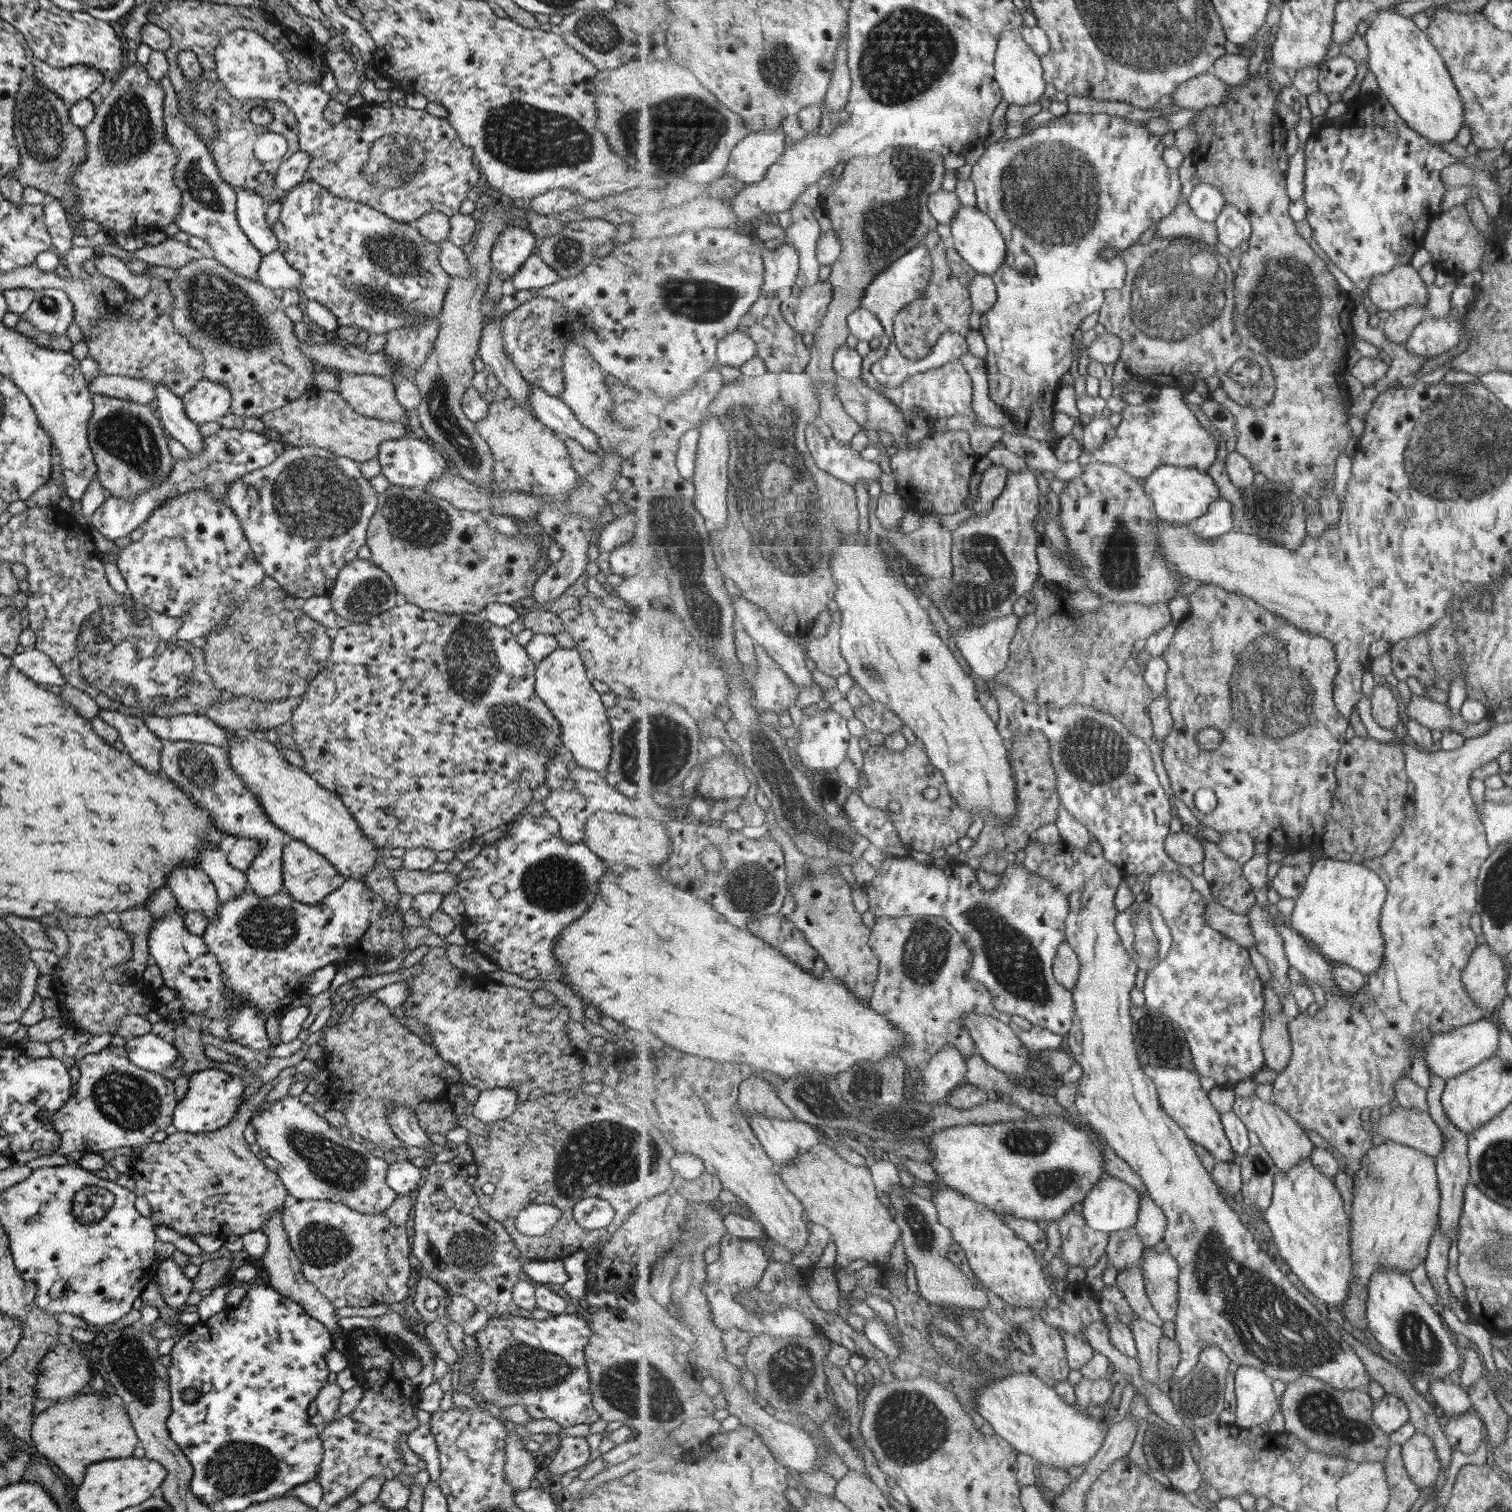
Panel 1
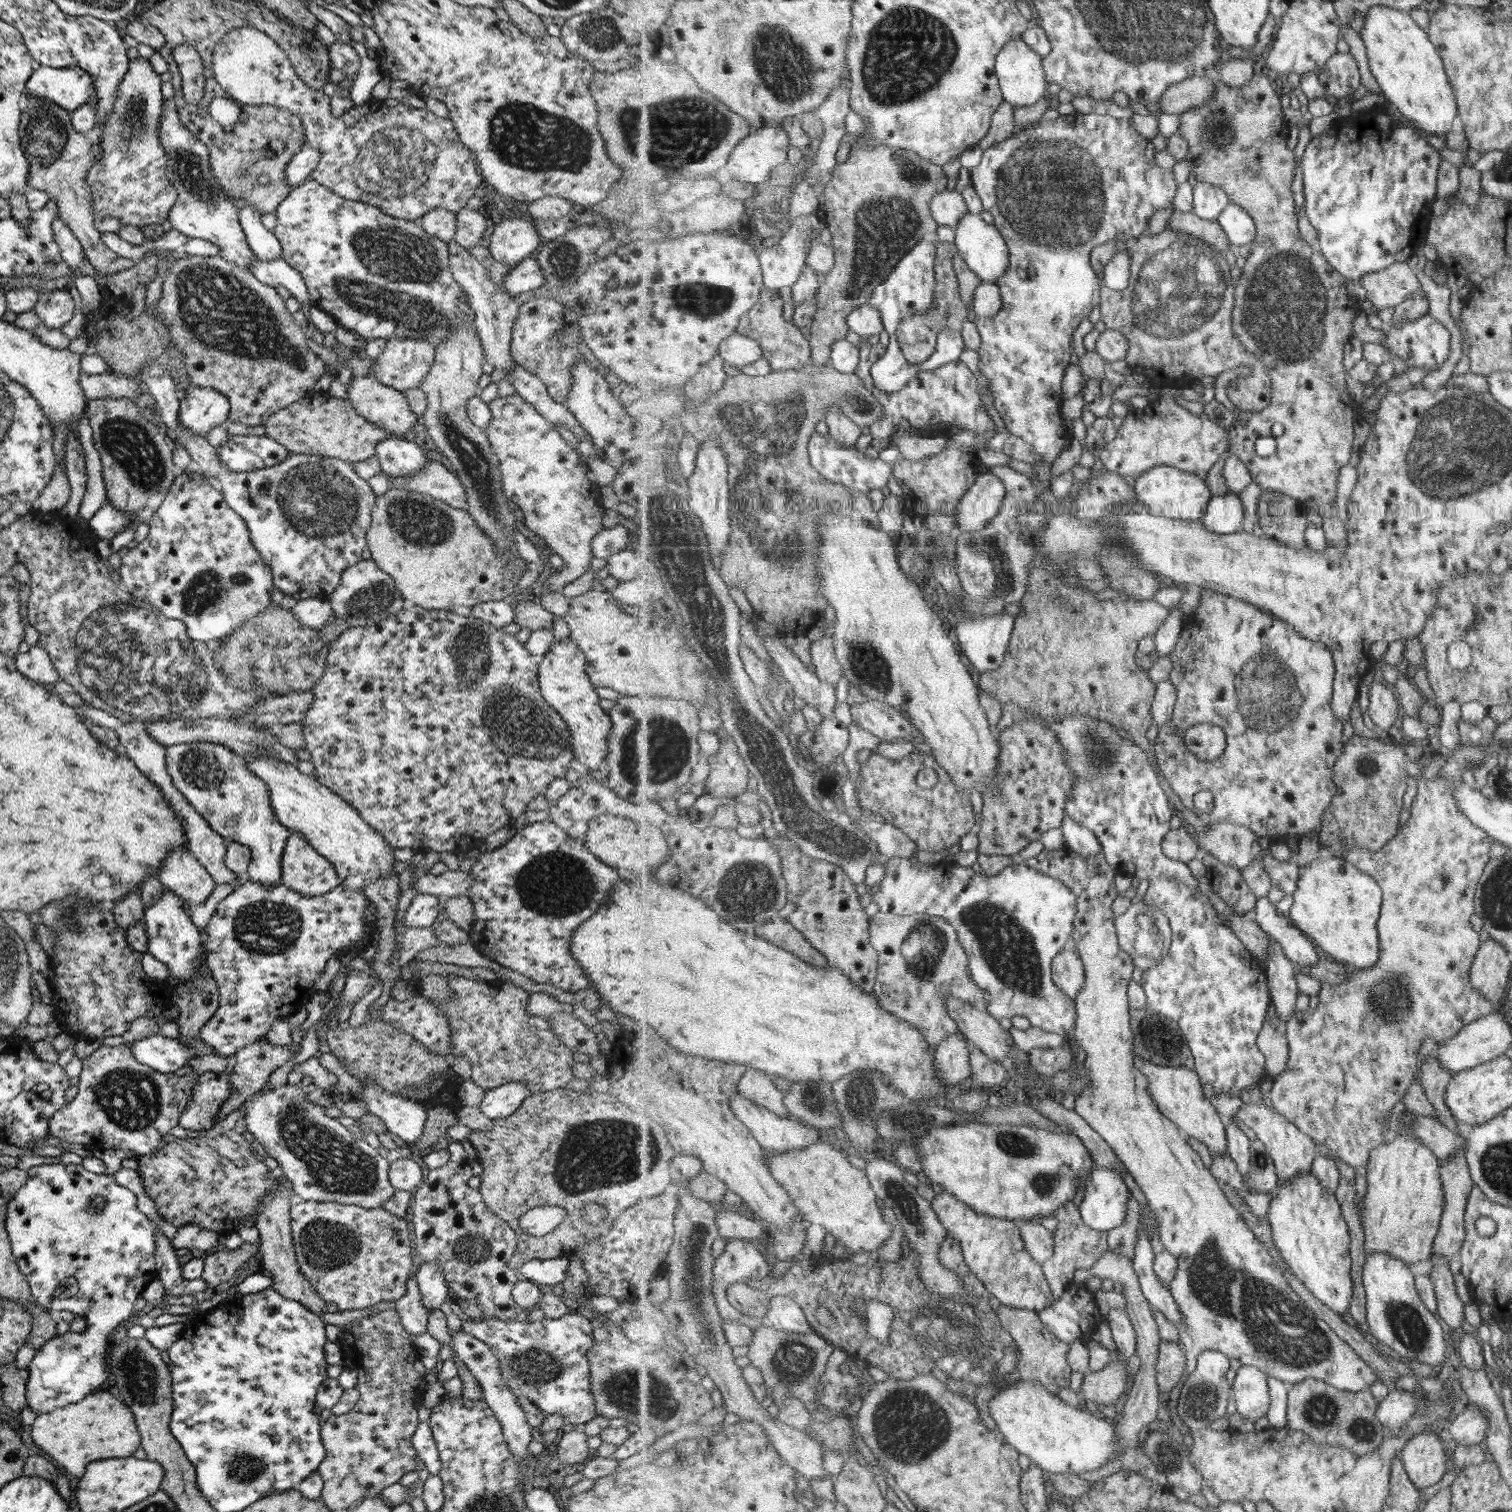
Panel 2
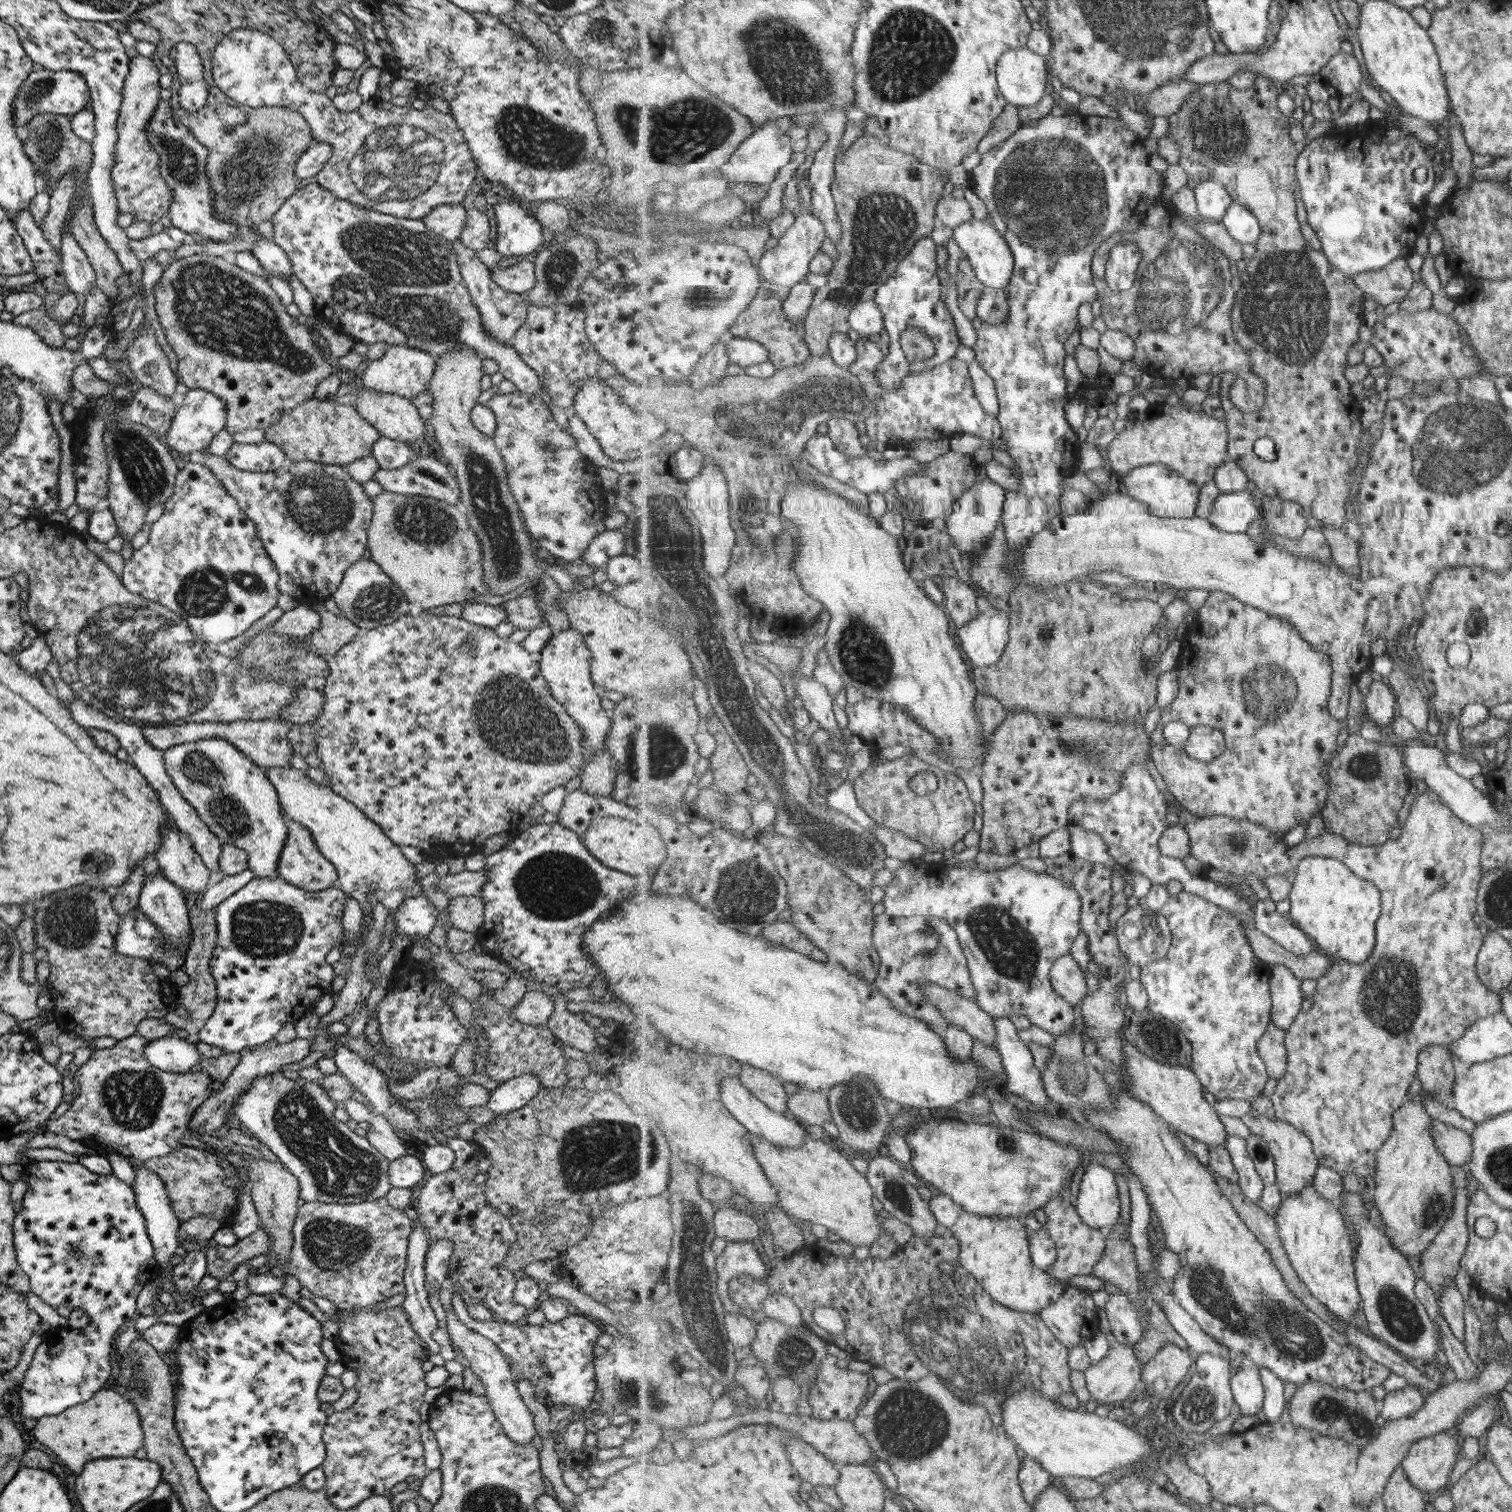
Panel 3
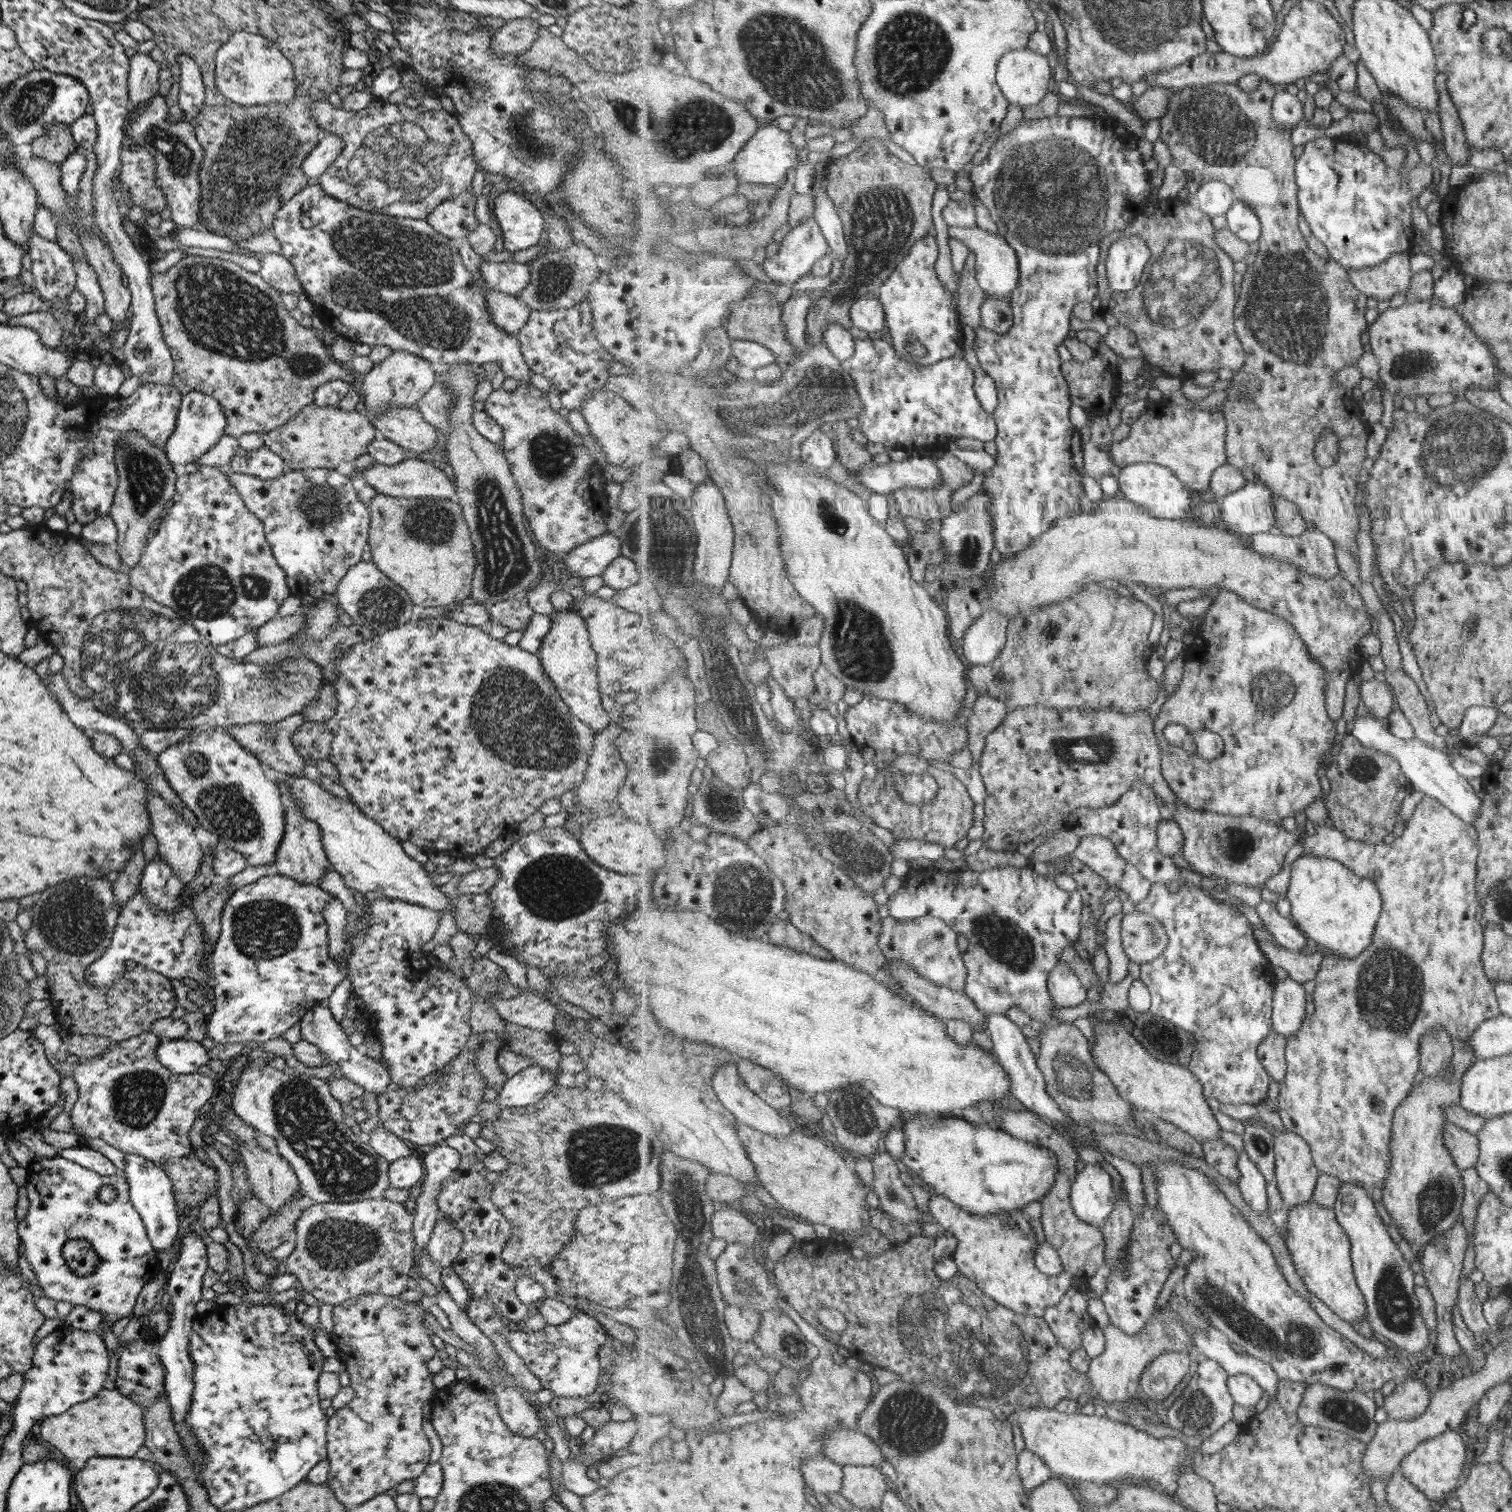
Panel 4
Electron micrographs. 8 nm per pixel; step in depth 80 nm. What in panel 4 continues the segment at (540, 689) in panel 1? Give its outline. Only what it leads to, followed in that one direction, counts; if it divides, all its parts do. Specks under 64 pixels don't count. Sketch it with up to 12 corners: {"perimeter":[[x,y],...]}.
{"perimeter":[[555,611],[537,652],[569,713],[608,725],[585,621]]}

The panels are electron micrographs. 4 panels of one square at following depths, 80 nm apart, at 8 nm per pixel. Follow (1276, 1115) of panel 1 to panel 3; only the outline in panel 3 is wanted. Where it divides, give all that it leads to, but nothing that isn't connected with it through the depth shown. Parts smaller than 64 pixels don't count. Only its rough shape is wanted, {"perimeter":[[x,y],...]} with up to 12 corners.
{"perimeter":[[1252,1108],[1241,1119],[1269,1143],[1283,1197],[1314,1185],[1320,1166],[1303,1131]]}

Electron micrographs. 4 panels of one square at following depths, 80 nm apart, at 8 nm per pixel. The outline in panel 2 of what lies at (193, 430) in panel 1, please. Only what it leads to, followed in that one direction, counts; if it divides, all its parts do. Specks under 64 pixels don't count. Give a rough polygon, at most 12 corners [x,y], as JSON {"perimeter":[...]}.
{"perimeter":[[139,370],[169,439],[243,519],[291,603],[361,559],[376,499],[351,463],[288,454],[231,472],[178,425],[177,388]]}

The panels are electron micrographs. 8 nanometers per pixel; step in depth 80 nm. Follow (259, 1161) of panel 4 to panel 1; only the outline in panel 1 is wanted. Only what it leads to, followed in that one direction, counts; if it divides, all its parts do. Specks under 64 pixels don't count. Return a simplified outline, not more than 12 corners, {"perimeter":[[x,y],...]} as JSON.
{"perimeter":[[282,1210],[261,1225],[259,1259],[267,1284],[330,1332],[335,1307],[303,1275],[282,1225]]}

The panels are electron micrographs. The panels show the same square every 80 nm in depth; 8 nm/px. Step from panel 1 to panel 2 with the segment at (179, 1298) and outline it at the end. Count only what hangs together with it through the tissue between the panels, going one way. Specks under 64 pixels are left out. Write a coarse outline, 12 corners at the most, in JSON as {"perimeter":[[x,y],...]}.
{"perimeter":[[154,1225],[154,1265],[164,1294],[207,1293],[203,1279],[185,1280],[171,1241]]}

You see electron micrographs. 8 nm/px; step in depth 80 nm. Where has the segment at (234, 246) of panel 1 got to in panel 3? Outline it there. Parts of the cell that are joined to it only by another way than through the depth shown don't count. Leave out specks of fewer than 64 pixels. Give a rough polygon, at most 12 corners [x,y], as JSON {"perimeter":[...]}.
{"perimeter":[[159,100],[149,146],[171,191],[171,226],[217,243],[241,232],[216,218],[205,146]]}

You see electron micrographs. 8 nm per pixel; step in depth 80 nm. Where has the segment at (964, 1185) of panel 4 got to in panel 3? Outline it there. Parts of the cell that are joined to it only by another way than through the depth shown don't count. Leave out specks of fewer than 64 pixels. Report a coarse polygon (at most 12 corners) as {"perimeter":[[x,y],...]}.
{"perimeter":[[928,1117],[910,1166],[973,1214],[1023,1218],[1083,1162],[1036,1132]]}

